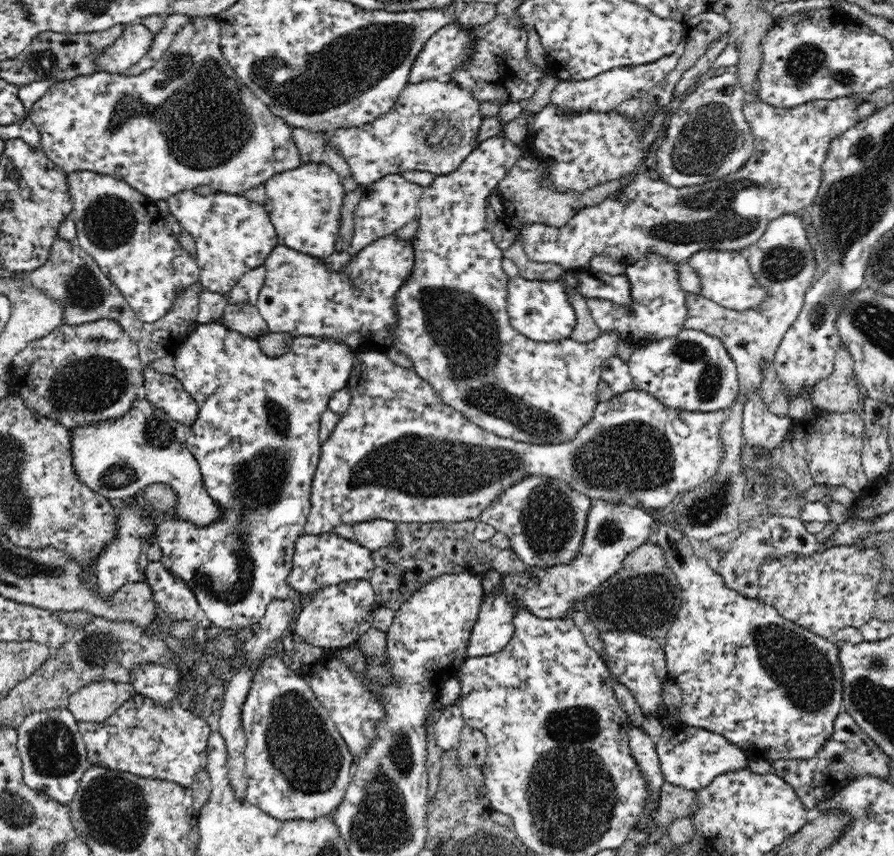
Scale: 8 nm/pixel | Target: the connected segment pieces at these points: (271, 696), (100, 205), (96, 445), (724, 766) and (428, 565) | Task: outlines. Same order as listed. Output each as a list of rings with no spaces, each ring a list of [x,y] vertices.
[[[266,655],[253,672],[241,708],[241,723],[247,738],[245,771],[248,788],[244,800],[280,821],[312,821],[332,815],[344,800],[351,782],[352,753],[344,737],[310,685],[302,675],[296,674],[296,667],[287,666],[277,655]]]
[[[73,171],[67,175],[67,186],[72,195],[72,203],[74,208],[70,212],[69,217],[75,222],[76,225],[76,242],[79,244],[92,258],[98,263],[100,269],[105,275],[108,275],[108,279],[118,287],[120,293],[126,298],[136,317],[146,323],[152,323],[160,320],[172,310],[174,306],[174,299],[178,298],[178,291],[187,289],[190,285],[193,285],[199,280],[199,266],[195,261],[195,258],[191,257],[191,254],[186,252],[179,239],[177,239],[165,225],[164,215],[158,210],[156,201],[139,193],[138,190],[133,189],[126,181],[105,175],[98,174],[92,171]]]
[[[144,387],[139,388],[139,398],[130,406],[130,410],[118,418],[118,420],[106,420],[91,424],[90,427],[80,429],[70,429],[72,447],[72,462],[74,471],[78,479],[86,484],[89,489],[100,493],[102,496],[111,498],[120,498],[124,500],[133,496],[138,490],[145,489],[148,485],[168,485],[177,494],[177,503],[172,511],[178,520],[189,520],[196,526],[210,526],[222,518],[222,507],[208,495],[200,465],[196,457],[192,455],[186,444],[187,432],[189,428],[186,424],[180,424],[170,418],[162,410],[158,410],[153,404],[150,404],[144,396]]]
[[[672,724],[655,739],[661,771],[666,782],[692,793],[709,786],[720,774],[748,768],[749,759],[742,749],[721,734],[684,724]]]
[[[477,520],[464,522],[395,523],[395,541],[371,553],[375,568],[370,574],[370,584],[374,589],[378,607],[397,611],[414,591],[433,578],[444,574],[469,573],[483,577],[490,570],[500,575],[516,573],[524,575],[527,564],[511,549],[502,550],[490,543],[474,537]]]

